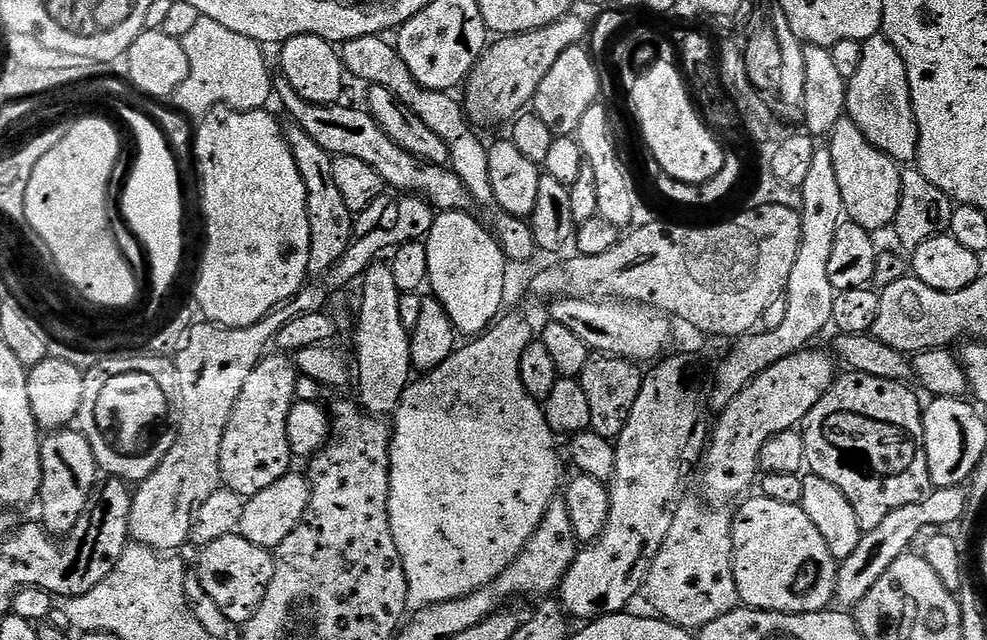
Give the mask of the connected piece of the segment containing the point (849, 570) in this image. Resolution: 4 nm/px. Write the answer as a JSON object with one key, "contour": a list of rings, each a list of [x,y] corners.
{"contour":[[[967,487],[937,488],[921,504],[902,506],[902,510],[894,510],[894,514],[886,514],[886,519],[881,524],[864,533],[854,554],[839,561],[836,570],[835,603],[848,610],[855,609],[856,605],[862,602],[862,598],[866,598],[866,594],[874,590],[874,582],[878,582],[878,578],[882,578],[882,574],[890,570],[890,566],[899,556],[905,555],[911,549],[908,547],[916,539],[919,541],[929,530],[944,530],[947,529],[944,528],[947,524],[958,523],[963,518],[968,504],[970,505],[970,492]]]}

